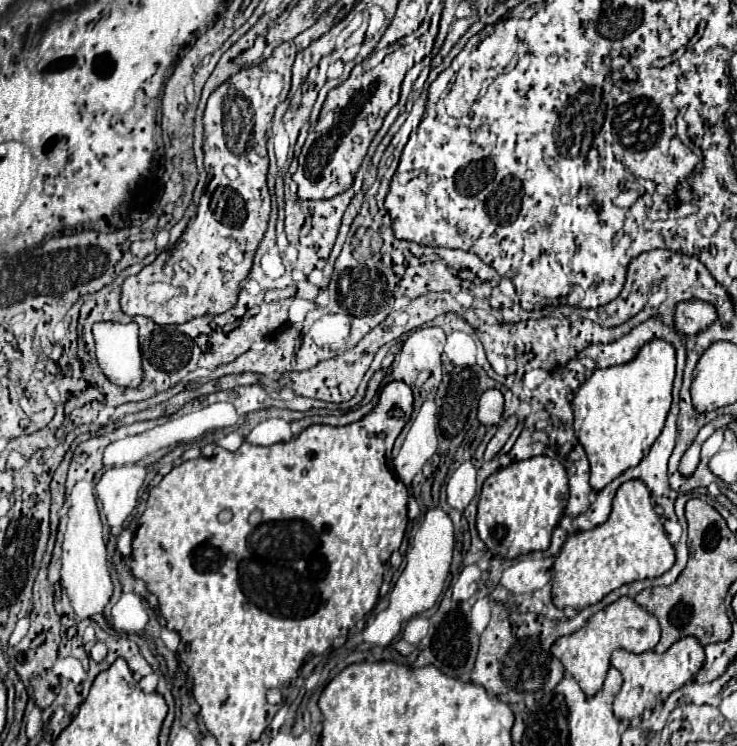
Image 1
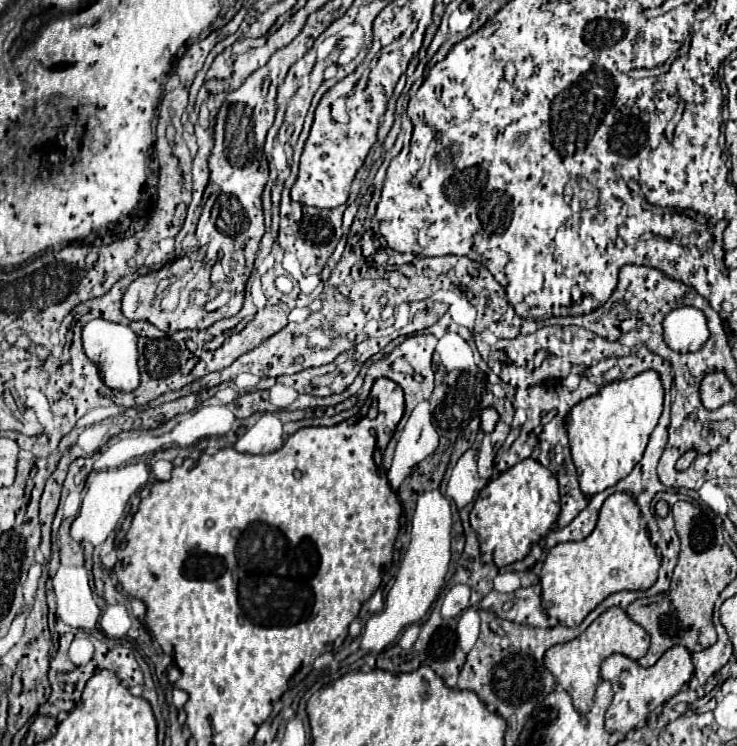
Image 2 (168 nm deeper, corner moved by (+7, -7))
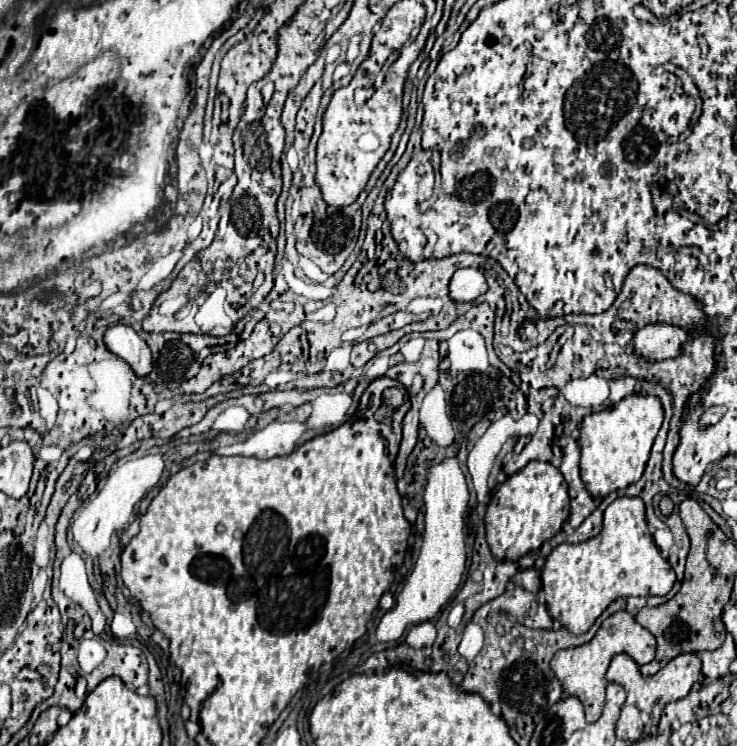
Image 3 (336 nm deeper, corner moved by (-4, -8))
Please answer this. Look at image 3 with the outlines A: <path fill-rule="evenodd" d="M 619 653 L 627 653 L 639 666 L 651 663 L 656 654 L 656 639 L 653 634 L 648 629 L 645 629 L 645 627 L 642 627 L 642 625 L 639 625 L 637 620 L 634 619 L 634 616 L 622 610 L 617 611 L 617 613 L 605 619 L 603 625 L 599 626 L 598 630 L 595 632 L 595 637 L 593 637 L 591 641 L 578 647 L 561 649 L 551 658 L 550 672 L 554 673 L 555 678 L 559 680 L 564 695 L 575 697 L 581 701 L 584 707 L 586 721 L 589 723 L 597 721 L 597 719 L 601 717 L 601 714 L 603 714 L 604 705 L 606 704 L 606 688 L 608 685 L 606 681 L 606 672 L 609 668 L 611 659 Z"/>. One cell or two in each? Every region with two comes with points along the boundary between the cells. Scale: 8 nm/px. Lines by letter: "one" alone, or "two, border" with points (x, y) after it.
A: one

